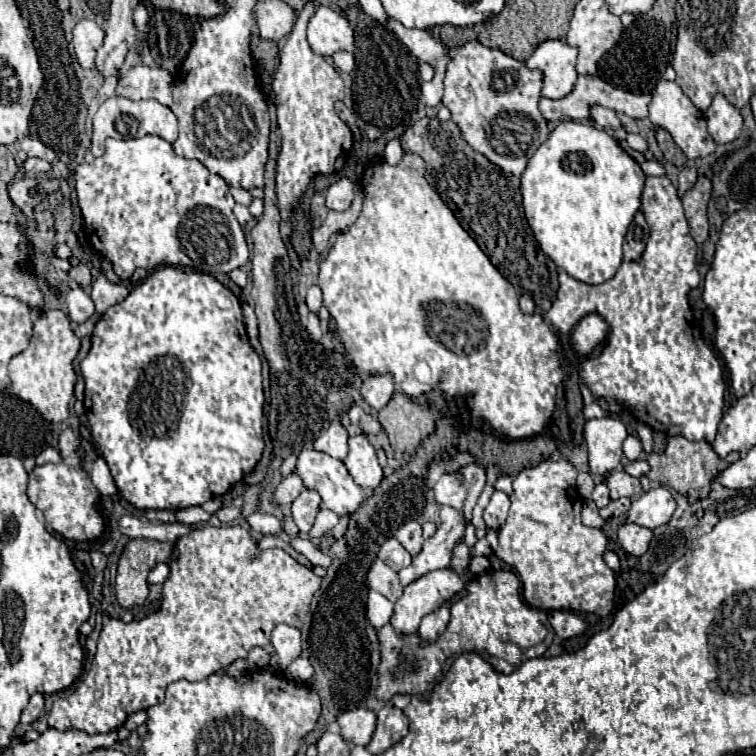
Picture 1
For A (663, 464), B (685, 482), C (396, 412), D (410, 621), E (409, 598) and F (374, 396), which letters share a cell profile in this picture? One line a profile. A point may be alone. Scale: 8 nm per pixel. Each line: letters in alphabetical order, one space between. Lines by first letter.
A B
C
D E
F

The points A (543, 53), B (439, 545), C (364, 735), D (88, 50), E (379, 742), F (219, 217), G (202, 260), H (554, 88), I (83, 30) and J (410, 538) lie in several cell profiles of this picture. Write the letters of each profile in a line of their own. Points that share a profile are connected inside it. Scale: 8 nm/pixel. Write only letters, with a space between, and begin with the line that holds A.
A H
B
C
D I
E
F G
J

